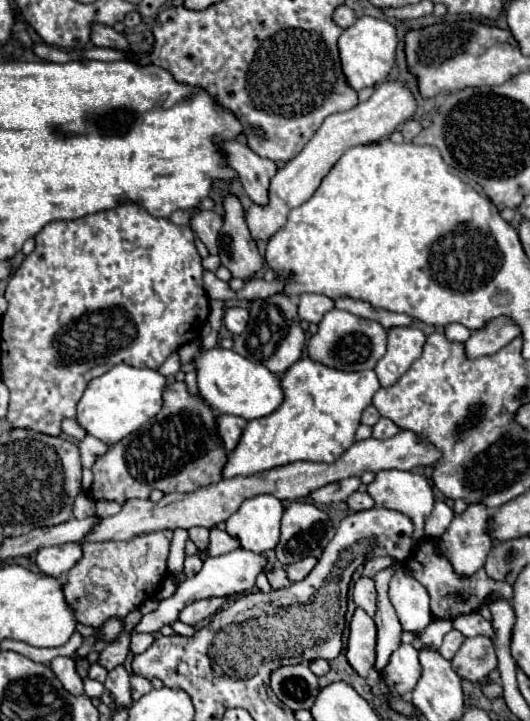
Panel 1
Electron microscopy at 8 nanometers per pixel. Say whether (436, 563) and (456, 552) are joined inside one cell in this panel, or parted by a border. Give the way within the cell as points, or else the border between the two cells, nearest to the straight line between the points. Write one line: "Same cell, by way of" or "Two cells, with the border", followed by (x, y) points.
Two cells, with the border (437, 539), (438, 551), (447, 556), (457, 574), (470, 576), (477, 572), (479, 568), (484, 567)

